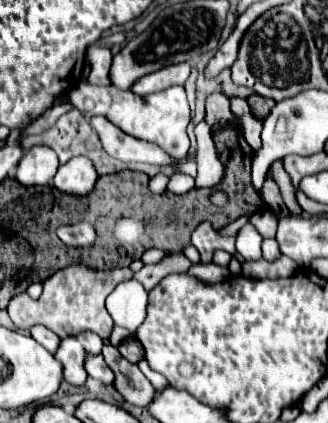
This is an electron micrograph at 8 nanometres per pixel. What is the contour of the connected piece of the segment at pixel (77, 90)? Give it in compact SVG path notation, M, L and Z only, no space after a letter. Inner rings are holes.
M82 82L70 90L68 100L86 118L102 114L110 122L120 126L120 130L124 130L126 134L132 134L136 138L158 144L166 154L172 154L176 164L182 162L188 154L190 140L186 134L186 126L190 122L190 108L186 102L184 86L172 86L172 88L166 88L162 92L138 96L138 94L132 94L130 90L118 90L114 86L94 86L94 84Z

